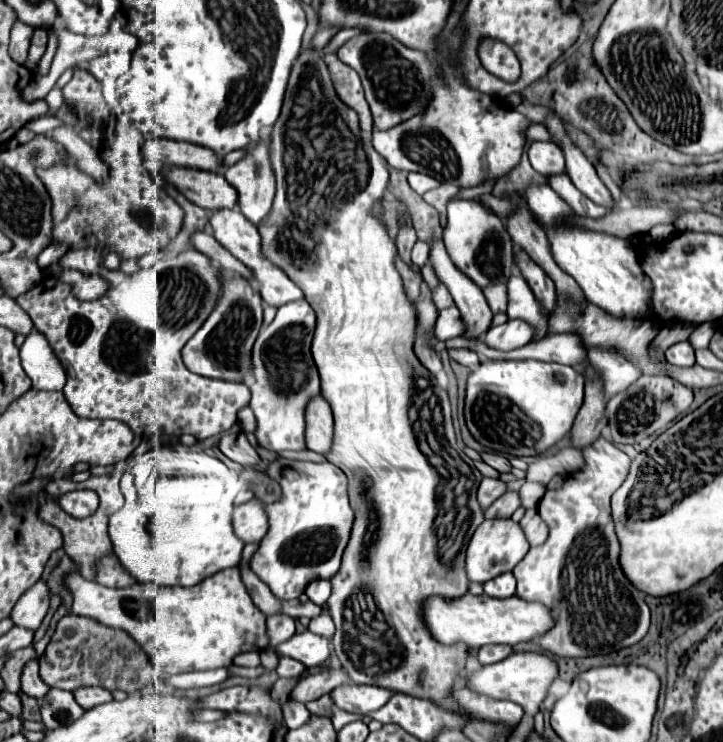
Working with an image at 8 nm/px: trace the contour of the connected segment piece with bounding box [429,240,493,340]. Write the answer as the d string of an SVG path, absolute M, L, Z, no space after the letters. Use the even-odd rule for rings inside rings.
M441 240L433 242L429 260L435 266L439 280L445 282L445 286L449 288L455 306L461 312L461 320L465 320L465 338L469 340L483 338L485 332L489 332L493 320L493 312L487 306L483 290L453 266Z

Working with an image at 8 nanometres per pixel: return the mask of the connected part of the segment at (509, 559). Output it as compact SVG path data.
M493 518L485 520L473 534L469 548L467 548L467 574L471 582L487 582L503 572L515 568L515 564L527 554L529 542L517 522L511 518Z

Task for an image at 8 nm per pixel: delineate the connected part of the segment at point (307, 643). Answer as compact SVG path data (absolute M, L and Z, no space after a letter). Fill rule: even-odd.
M305 630L301 634L293 634L285 644L281 644L281 648L277 648L277 652L281 656L295 658L295 660L303 662L307 668L311 668L329 658L331 642L323 636L317 636L309 630Z

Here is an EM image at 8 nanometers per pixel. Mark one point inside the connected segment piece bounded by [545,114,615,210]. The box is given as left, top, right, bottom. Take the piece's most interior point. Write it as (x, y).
(579, 169)

